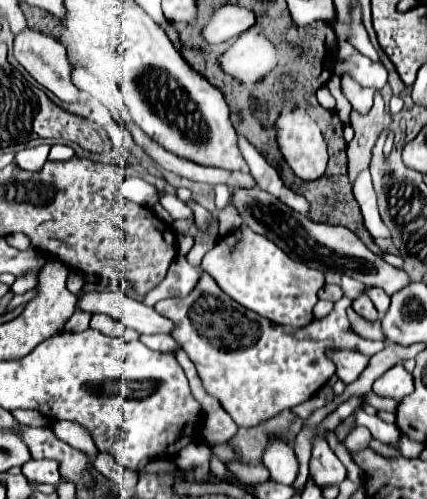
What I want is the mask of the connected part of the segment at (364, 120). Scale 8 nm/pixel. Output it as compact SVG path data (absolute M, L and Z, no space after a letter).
M377 93L375 105L367 115L361 115L359 111L350 113L351 127L355 129L353 141L347 145L347 157L349 157L349 179L357 179L359 171L369 169L371 163L371 149L375 147L379 135L387 131L393 123L391 115L385 111L383 99Z

